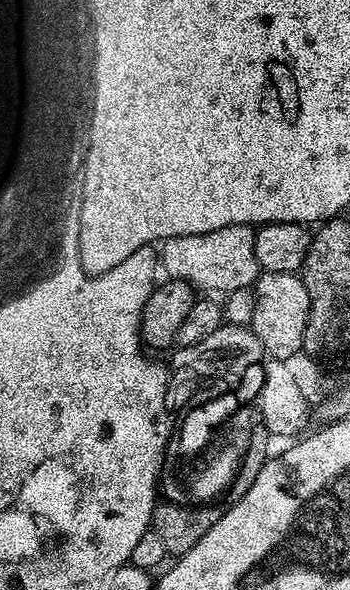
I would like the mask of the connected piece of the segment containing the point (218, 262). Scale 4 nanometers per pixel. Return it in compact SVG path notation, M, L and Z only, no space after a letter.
M251 225L226 226L198 235L176 235L161 243L160 264L171 279L184 280L203 291L227 294L251 287L261 272L254 254L255 229Z

